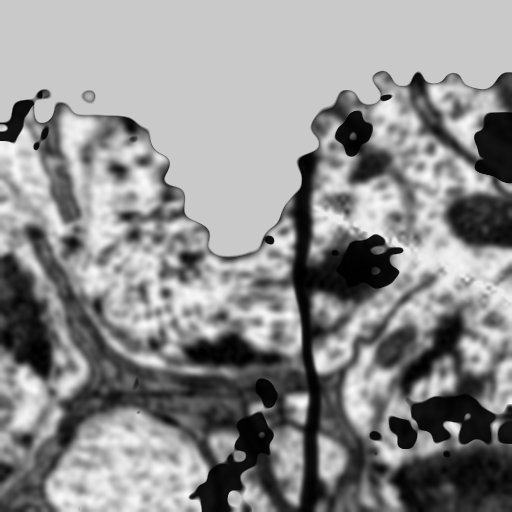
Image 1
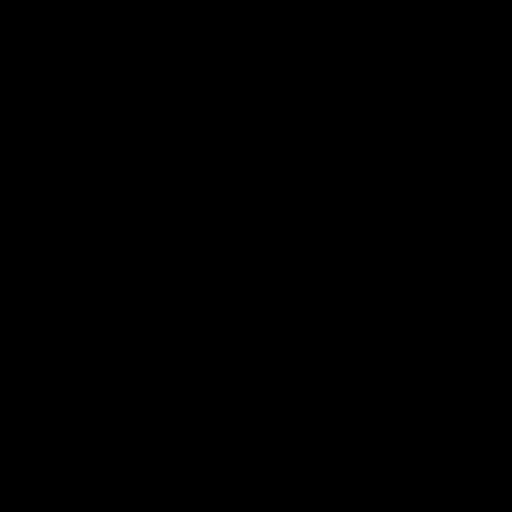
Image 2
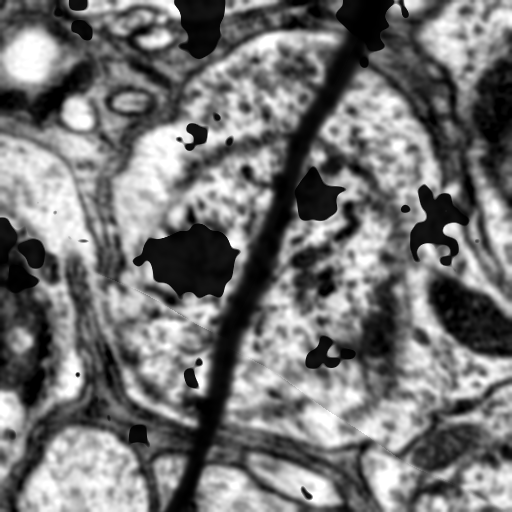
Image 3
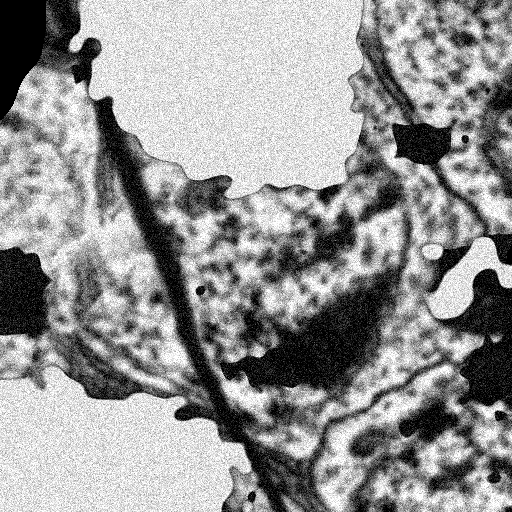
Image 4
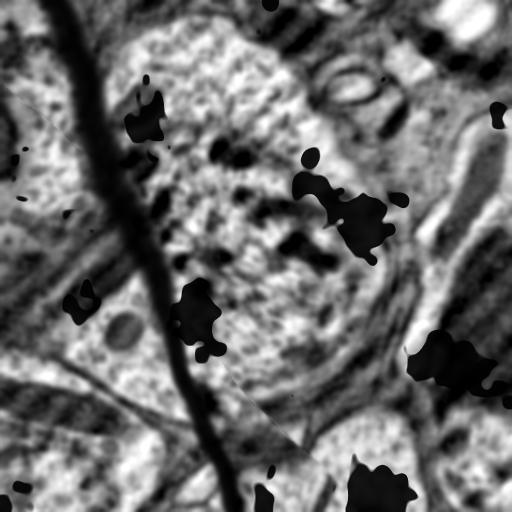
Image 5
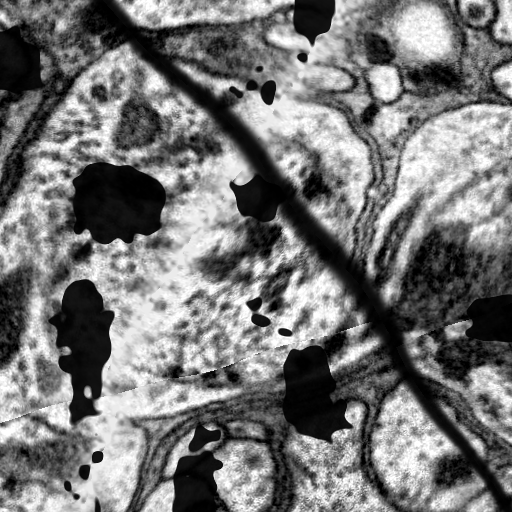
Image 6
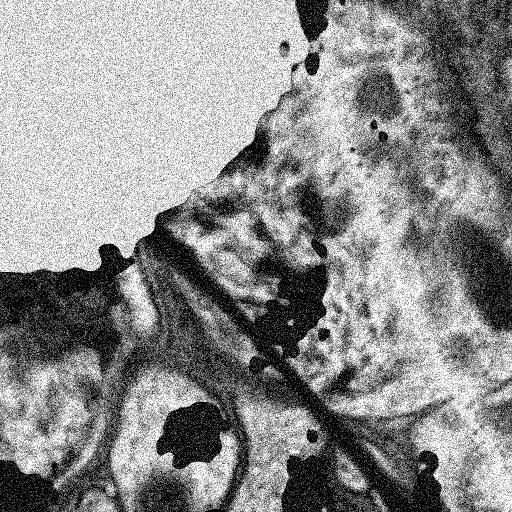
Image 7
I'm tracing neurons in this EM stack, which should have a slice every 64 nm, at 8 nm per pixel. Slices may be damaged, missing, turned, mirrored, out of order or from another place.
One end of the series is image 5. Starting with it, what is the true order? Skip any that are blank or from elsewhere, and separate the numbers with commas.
5, 7, 6, 3, 1, 4

